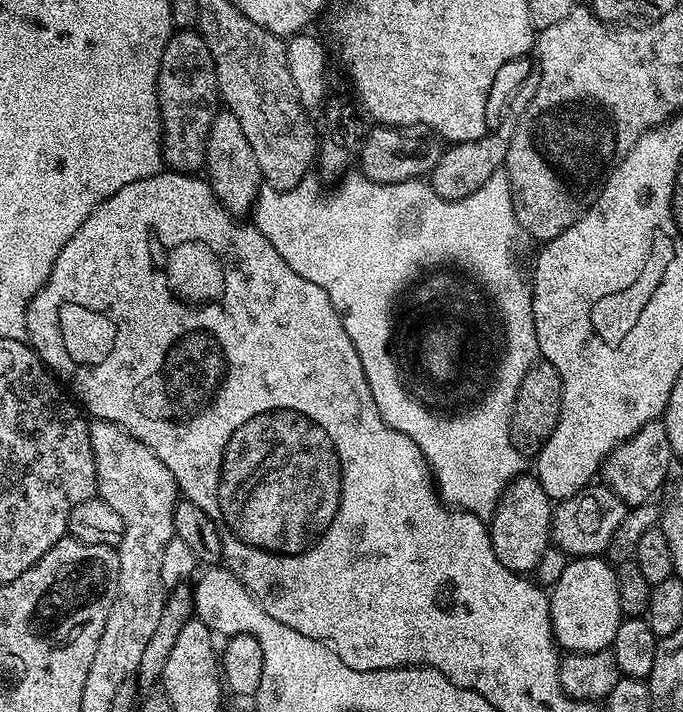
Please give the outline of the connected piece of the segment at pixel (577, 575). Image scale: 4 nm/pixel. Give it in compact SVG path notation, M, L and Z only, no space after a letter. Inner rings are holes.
M603 555L569 559L562 576L550 588L550 618L554 638L565 653L611 649L622 619L615 567Z

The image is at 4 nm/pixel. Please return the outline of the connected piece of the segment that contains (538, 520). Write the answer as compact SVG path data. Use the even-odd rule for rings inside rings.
M521 474L509 484L490 517L494 554L506 570L521 574L535 573L539 559L550 547L553 511L553 501L548 499L546 490L542 490L535 475Z

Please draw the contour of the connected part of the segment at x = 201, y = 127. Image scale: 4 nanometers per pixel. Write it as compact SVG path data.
M180 30L168 39L166 50L162 50L156 93L165 165L173 172L199 173L206 158L206 138L222 104L214 58L199 31Z

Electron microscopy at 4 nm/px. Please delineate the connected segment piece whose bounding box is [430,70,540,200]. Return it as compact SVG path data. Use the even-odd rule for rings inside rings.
M532 70L532 72L526 73L520 80L520 89L513 94L512 101L508 104L508 113L501 118L500 125L497 128L495 125L482 138L478 138L474 142L453 144L441 151L438 162L434 166L432 173L430 173L431 186L439 196L443 196L446 200L457 200L466 194L474 194L474 190L478 190L488 181L490 174L503 169L504 159L510 150L510 138L514 138L516 121L526 110L534 90L538 90L539 81L539 71Z

